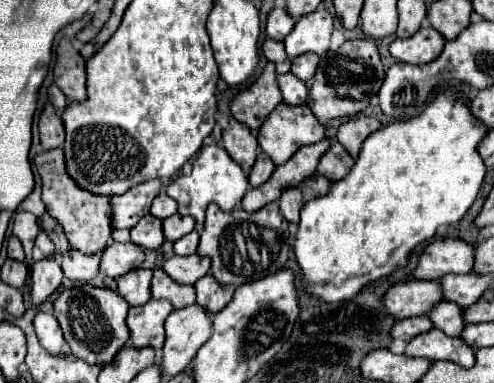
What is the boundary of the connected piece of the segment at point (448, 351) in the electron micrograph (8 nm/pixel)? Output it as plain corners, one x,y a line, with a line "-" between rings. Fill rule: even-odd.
432,329
414,337
406,347
408,357
426,357
432,361
454,361
462,367
474,367
476,351
460,337
448,337
446,333

